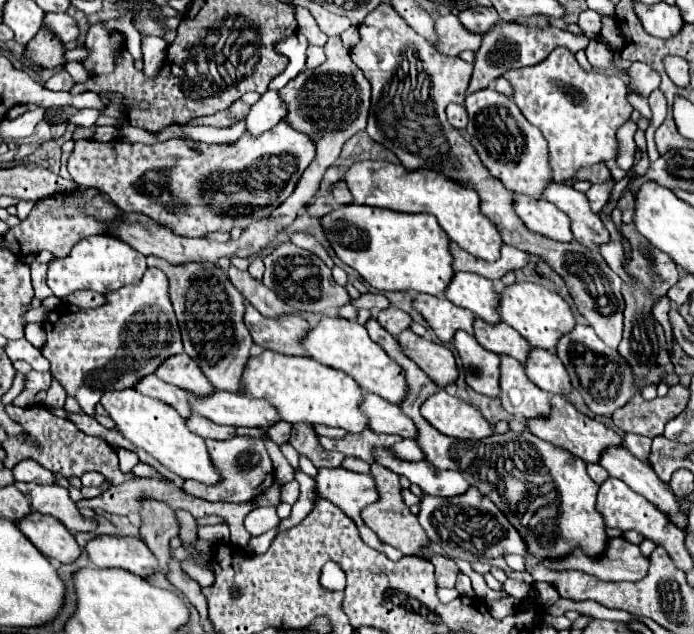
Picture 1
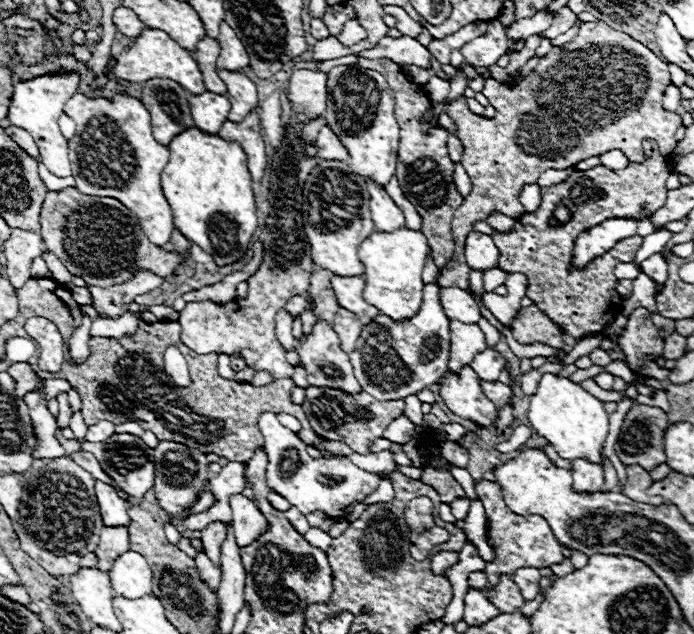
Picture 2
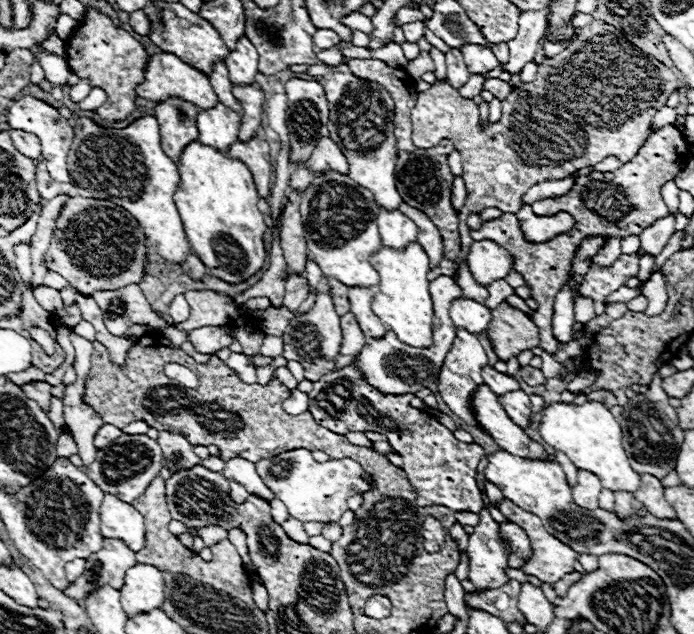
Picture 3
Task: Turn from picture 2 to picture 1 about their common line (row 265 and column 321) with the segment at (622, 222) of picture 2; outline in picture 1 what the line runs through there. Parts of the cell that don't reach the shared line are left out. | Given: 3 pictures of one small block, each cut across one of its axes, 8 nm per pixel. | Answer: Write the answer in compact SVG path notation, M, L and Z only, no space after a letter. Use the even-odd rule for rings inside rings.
M328 562L322 568L322 576L320 576L320 584L324 590L330 592L340 592L346 586L346 576L342 572L342 568L336 562Z

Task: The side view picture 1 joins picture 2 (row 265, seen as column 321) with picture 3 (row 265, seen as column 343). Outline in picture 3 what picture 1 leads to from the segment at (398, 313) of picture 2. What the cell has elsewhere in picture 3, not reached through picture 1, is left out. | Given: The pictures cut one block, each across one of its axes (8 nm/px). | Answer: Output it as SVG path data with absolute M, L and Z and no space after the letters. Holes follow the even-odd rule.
M410 242L404 250L382 246L370 256L372 268L380 276L378 290L372 300L374 314L408 346L430 346L432 342L432 298L428 292L426 274L430 270L428 256L418 242Z

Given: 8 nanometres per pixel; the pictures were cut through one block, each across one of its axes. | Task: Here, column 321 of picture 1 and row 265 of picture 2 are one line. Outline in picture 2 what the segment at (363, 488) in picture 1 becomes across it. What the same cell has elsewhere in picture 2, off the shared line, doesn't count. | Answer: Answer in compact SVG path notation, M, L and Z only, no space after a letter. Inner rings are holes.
M472 230L466 238L464 256L470 268L486 270L498 266L498 248L494 246L494 240L482 232Z

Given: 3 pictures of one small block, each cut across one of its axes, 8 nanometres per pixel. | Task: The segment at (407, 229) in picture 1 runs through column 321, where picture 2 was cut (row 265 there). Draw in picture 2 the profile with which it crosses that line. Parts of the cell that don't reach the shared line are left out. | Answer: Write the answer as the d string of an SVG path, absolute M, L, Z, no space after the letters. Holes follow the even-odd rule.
M188 128L172 138L168 144L170 162L162 170L162 190L172 206L172 214L176 218L176 228L196 246L214 254L216 264L232 264L236 262L250 244L250 238L258 226L256 220L256 204L252 194L252 178L246 166L246 154L238 142L224 140L218 134L204 134L200 128Z

